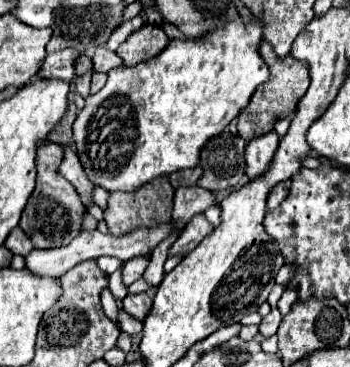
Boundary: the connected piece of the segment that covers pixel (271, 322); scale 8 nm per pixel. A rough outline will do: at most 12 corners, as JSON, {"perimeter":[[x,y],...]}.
{"perimeter":[[271,309],[259,325],[263,337],[277,333],[281,323],[279,309]]}

